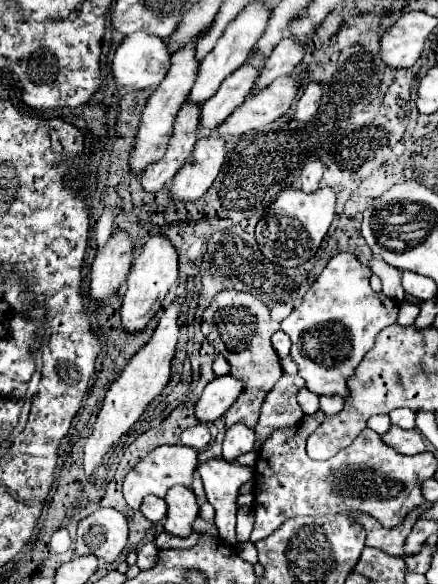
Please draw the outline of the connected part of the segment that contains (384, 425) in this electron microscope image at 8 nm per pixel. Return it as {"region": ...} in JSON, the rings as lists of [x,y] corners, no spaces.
{"region":[[[372,416],[368,420],[368,428],[374,430],[374,432],[378,432],[378,434],[386,432],[390,428],[390,416]]]}

